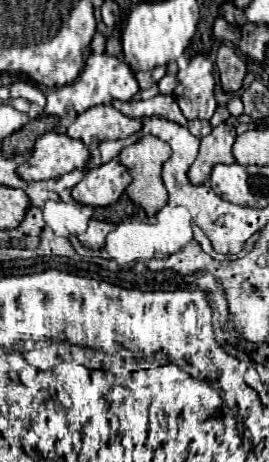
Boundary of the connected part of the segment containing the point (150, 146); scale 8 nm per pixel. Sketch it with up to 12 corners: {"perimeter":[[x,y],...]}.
{"perimeter":[[151,136],[125,146],[125,192],[147,216],[167,204],[161,166],[169,144]]}

